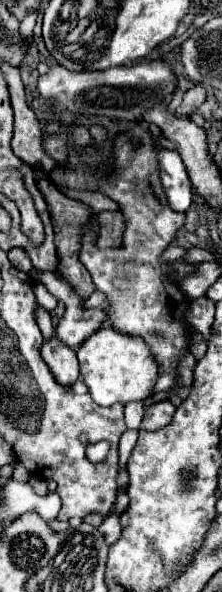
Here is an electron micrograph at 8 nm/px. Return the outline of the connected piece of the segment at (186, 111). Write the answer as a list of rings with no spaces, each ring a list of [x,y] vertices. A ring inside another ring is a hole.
[[[192,86],[186,94],[184,94],[184,100],[182,104],[176,108],[176,114],[178,116],[190,116],[192,112],[196,112],[206,100],[206,90],[202,86]]]

